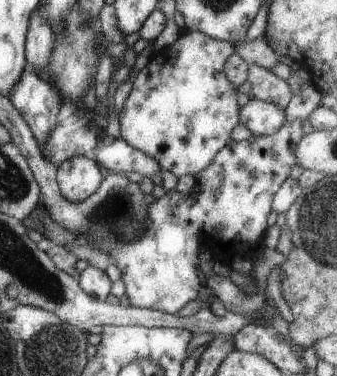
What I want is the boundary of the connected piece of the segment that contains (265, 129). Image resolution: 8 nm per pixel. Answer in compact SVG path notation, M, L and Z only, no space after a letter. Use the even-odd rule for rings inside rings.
M254 97L239 112L240 123L245 125L253 135L264 136L275 133L285 119L285 108L256 100Z

